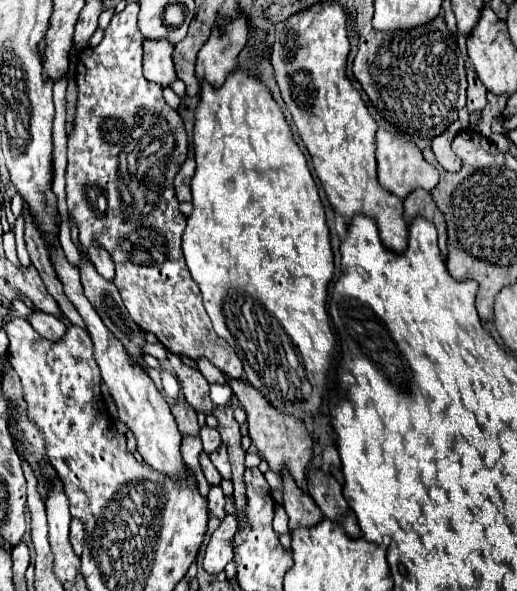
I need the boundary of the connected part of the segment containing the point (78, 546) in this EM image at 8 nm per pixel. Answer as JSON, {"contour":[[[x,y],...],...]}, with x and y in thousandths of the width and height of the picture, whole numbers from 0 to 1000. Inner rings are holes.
{"contour":[[[139,880],[139,887],[135,887],[135,920],[139,920],[139,927],[147,931],[147,937],[155,941],[159,937],[159,920],[162,920],[162,890],[159,890],[159,883],[155,880]]]}

